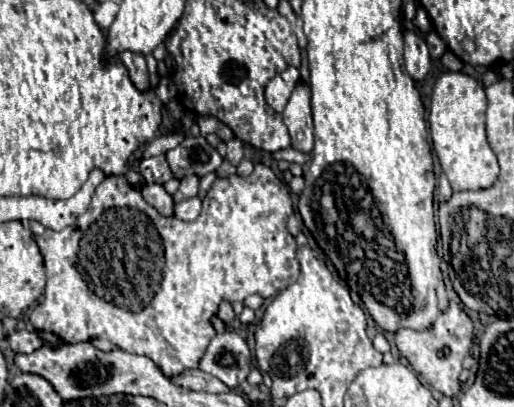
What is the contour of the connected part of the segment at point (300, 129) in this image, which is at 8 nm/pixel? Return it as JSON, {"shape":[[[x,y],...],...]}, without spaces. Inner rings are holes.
{"shape":[[[298,82],[298,86],[294,88],[286,110],[282,112],[284,124],[288,126],[290,138],[292,138],[292,146],[300,152],[312,152],[312,112],[310,112],[310,88],[304,82]]]}

